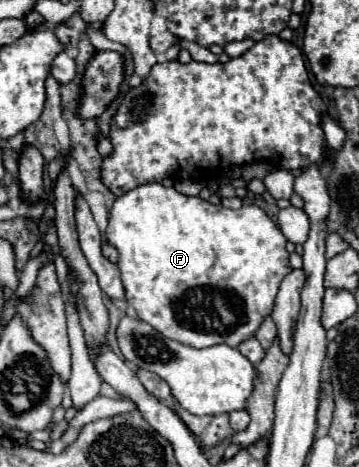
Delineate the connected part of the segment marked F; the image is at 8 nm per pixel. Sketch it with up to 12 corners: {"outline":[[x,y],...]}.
{"outline":[[161,183],[105,237],[165,337],[237,347],[271,315],[285,235]]}

